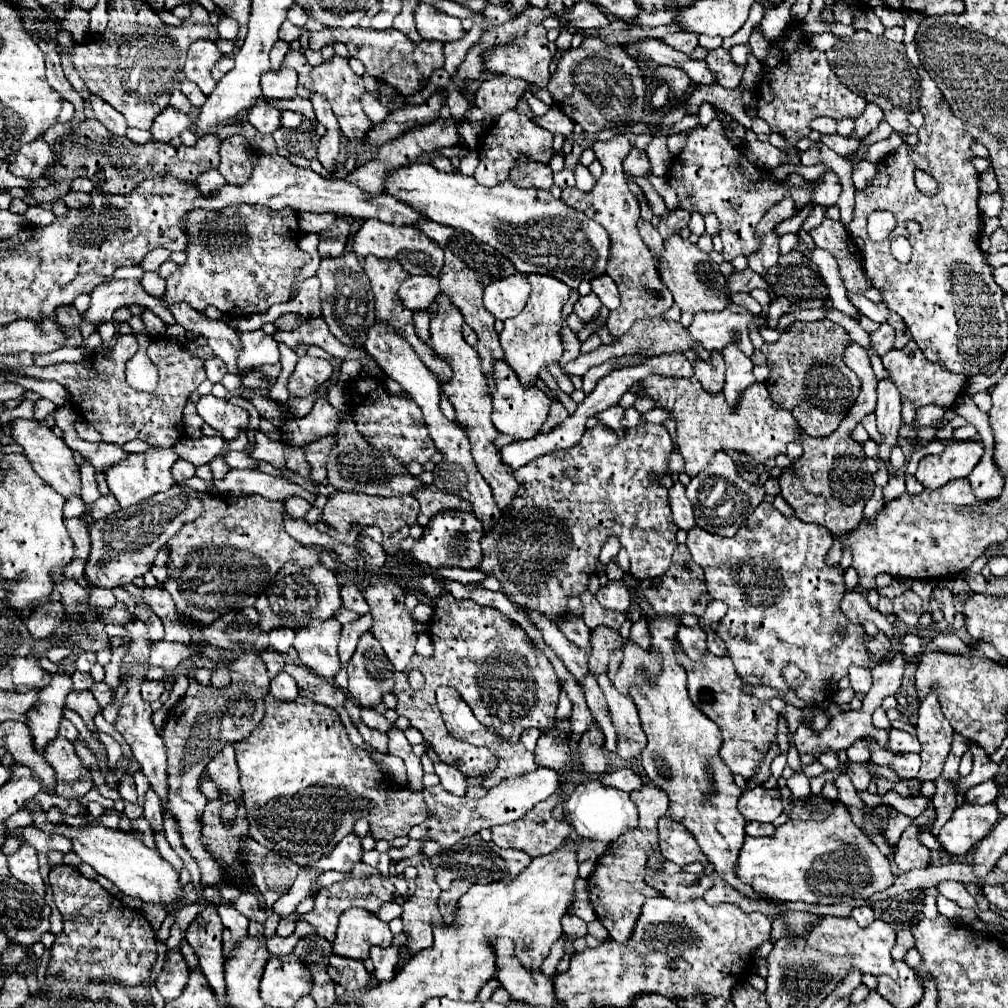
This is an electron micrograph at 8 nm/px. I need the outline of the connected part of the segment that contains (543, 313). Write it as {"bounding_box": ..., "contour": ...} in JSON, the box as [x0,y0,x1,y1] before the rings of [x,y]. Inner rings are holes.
{"bounding_box":[500,274,568,388],"contour":[[[526,274],[526,278],[538,278],[538,282],[532,294],[528,296],[524,310],[514,318],[504,320],[504,330],[500,332],[500,344],[504,348],[504,362],[516,372],[522,386],[532,388],[540,378],[540,370],[550,368],[552,364],[558,364],[564,354],[564,342],[562,342],[560,330],[564,326],[562,300],[568,298],[568,286],[556,280],[554,276],[546,276],[546,274]],[[558,290],[562,290],[560,298],[558,298]]]}

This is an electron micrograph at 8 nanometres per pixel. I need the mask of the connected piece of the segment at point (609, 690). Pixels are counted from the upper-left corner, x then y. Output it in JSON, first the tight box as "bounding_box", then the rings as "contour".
{"bounding_box":[596,674,646,760],"contour":[[[606,674],[598,676],[596,680],[604,692],[604,698],[608,702],[608,710],[612,716],[612,724],[616,728],[618,756],[622,756],[624,760],[638,758],[642,748],[646,746],[646,736],[640,726],[640,716],[638,716],[636,704],[628,696],[618,694]]]}

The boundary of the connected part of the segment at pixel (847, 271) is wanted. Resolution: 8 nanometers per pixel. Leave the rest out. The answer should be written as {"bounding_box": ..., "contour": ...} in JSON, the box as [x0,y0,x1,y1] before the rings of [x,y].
{"bounding_box":[810,218,872,294],"contour":[[[824,218],[824,222],[818,228],[814,228],[810,234],[812,234],[816,248],[822,248],[838,258],[836,260],[838,270],[840,270],[842,282],[848,292],[864,294],[872,286],[864,276],[860,250],[852,242],[848,230],[844,228],[844,224],[840,220]]]}

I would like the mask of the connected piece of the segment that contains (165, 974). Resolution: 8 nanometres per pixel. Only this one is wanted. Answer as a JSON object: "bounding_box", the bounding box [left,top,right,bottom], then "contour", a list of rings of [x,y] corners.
{"bounding_box":[156,950,188,1000],"contour":[[[170,950],[166,954],[166,966],[160,972],[160,976],[156,978],[156,988],[166,1000],[172,1000],[182,994],[186,982],[188,982],[186,962],[184,962],[180,950]]]}

